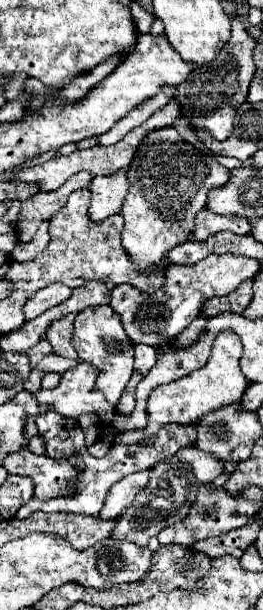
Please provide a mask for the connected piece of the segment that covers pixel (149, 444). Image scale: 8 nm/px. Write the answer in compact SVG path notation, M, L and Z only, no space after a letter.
M168 424L168 428L162 428L158 434L146 438L140 444L132 444L132 446L122 446L122 444L114 444L108 454L104 458L84 458L86 462L86 470L80 474L80 482L78 482L78 492L74 496L66 496L66 498L50 498L50 500L40 500L40 498L32 498L26 506L22 506L18 510L18 518L26 518L36 510L44 510L44 512L74 512L74 514L92 514L98 516L100 508L104 506L104 498L108 494L108 490L120 482L124 476L134 474L134 472L142 472L148 470L152 466L156 466L158 462L162 462L164 458L176 454L180 448L192 446L196 440L196 430L192 424L182 426L182 424Z

